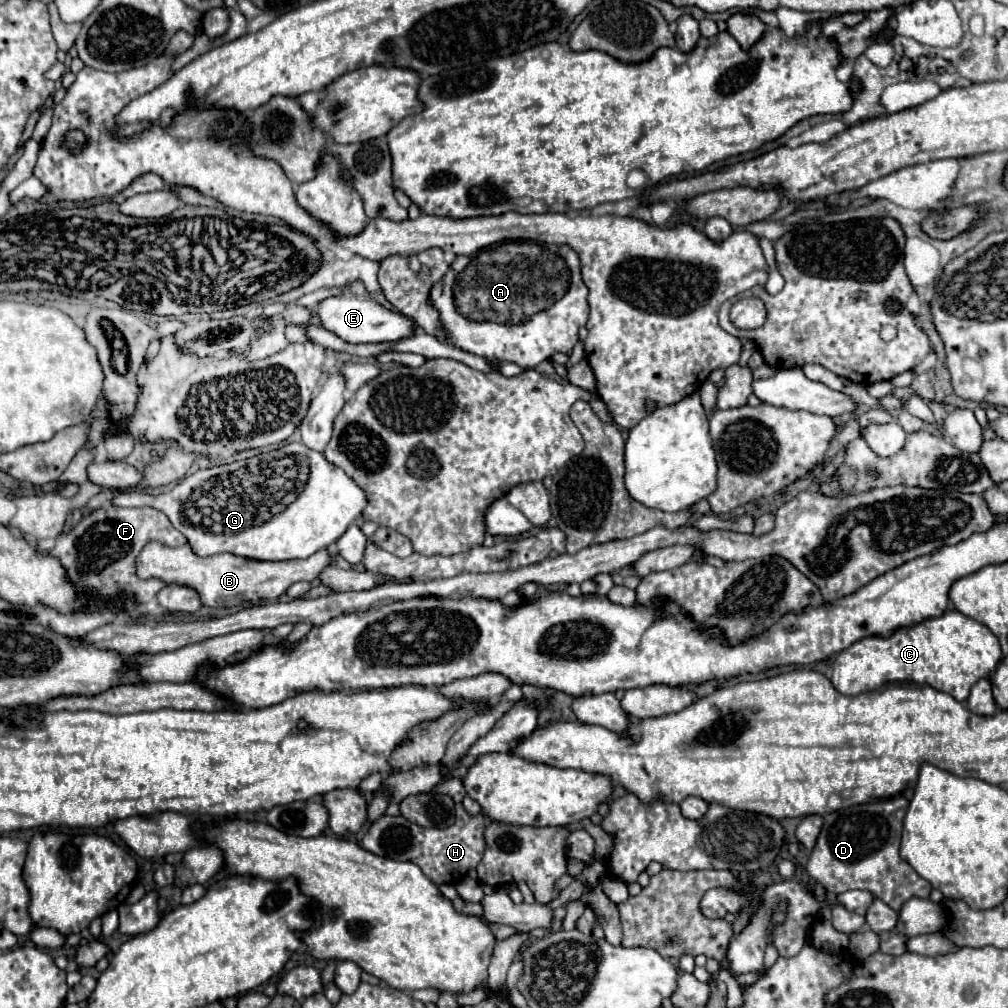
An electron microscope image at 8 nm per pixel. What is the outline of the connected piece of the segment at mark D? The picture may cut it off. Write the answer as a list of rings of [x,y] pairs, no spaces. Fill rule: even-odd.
[[[893,796],[827,814],[817,844],[807,862],[809,888],[819,882],[829,894],[841,894],[855,888],[869,890],[875,898],[887,902],[897,912],[913,896],[929,898],[931,884],[915,874],[915,870],[899,856],[903,816],[907,806],[907,798]]]

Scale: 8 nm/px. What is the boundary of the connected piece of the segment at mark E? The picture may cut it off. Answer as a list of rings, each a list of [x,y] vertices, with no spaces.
[[[333,296],[327,298],[319,304],[317,314],[323,322],[323,328],[327,328],[329,332],[337,334],[339,338],[343,338],[345,342],[351,344],[361,344],[361,342],[373,342],[373,344],[381,344],[381,342],[397,342],[403,338],[409,338],[417,332],[417,324],[413,318],[399,314],[395,310],[385,308],[383,304],[371,300],[371,298],[349,298],[349,296]]]

